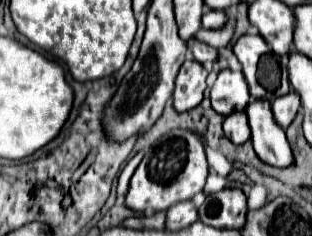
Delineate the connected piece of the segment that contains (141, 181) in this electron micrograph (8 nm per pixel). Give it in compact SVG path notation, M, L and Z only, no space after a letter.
M175 128L161 136L143 156L137 166L131 186L125 198L125 204L135 212L157 212L169 210L173 204L191 200L195 194L203 192L207 180L207 154L203 136L193 130Z

